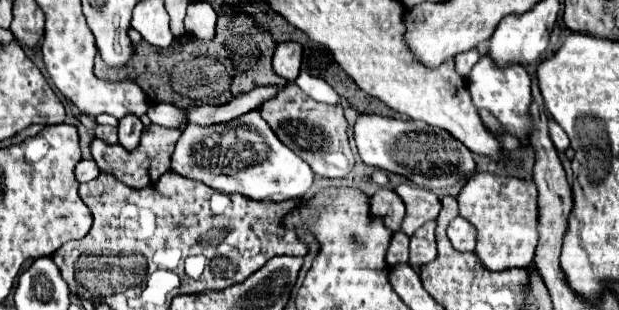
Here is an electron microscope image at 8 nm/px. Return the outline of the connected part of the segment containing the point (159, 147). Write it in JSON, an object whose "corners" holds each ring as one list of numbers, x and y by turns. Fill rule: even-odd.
{"corners":[[151,125,151,129,141,135,141,143,135,151,125,151,121,145,107,145,107,143,95,139,91,143,91,153,103,173,113,175,127,187,143,189,143,187,155,185,155,181,159,181,159,177,171,169,171,153,175,149,179,135,181,135,181,129,167,129,161,125]]}

